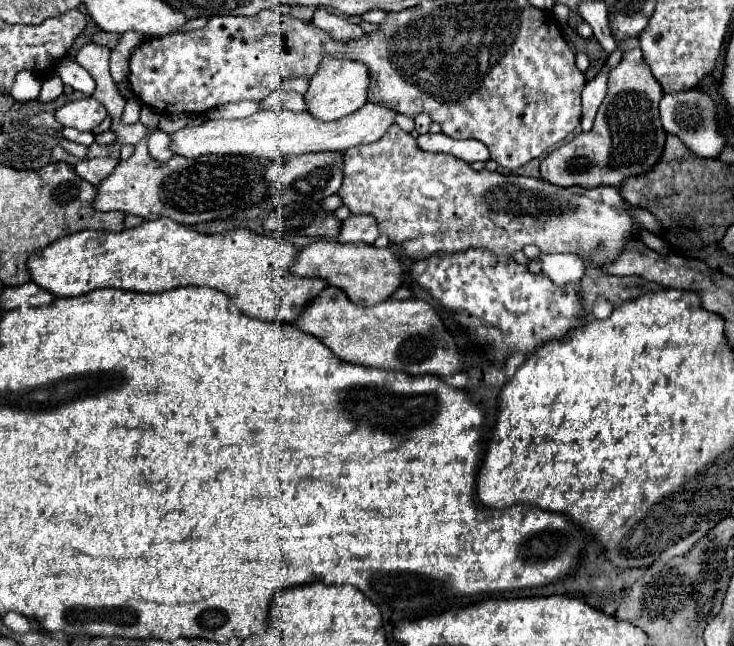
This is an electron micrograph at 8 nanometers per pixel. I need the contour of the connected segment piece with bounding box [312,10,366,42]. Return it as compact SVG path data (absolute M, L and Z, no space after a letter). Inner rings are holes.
M316 10L312 22L316 24L316 28L332 36L336 42L352 42L352 40L360 40L366 36L366 32L360 26L350 24L346 18L340 18L324 10Z

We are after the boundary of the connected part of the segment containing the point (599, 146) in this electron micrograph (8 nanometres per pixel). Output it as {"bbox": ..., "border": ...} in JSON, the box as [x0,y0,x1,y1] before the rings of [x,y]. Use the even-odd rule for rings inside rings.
{"bbox":[542,36,666,188],"border":[[[640,36],[618,40],[616,44],[618,44],[618,50],[622,50],[622,60],[608,74],[608,94],[598,108],[592,130],[574,136],[572,142],[556,148],[552,154],[548,154],[542,160],[542,178],[552,182],[554,186],[586,186],[586,188],[590,188],[590,186],[602,184],[602,186],[620,188],[624,184],[624,180],[650,172],[662,156],[666,132],[660,124],[658,104],[660,104],[664,92],[662,92],[660,84],[656,82],[656,78],[652,76],[648,64],[644,62],[644,56],[640,50]]]}

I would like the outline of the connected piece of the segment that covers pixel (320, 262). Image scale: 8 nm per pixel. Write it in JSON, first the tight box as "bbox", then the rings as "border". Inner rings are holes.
{"bbox":[290,240,404,306],"border":[[[330,240],[314,242],[300,250],[300,256],[290,270],[294,270],[294,274],[298,276],[328,280],[328,284],[338,286],[340,290],[346,290],[350,300],[360,306],[374,306],[390,300],[392,294],[404,282],[404,266],[400,256],[394,254],[394,250],[388,246],[376,248],[364,242],[358,242],[358,244],[340,244]]]}

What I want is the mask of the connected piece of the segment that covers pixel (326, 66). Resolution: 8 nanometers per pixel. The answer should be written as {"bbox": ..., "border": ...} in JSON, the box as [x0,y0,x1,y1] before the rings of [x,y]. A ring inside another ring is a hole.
{"bbox":[306,56,370,120],"border":[[[324,56],[318,72],[310,78],[310,88],[306,92],[306,108],[320,120],[338,120],[356,112],[368,102],[368,88],[370,72],[366,64],[348,58]]]}

